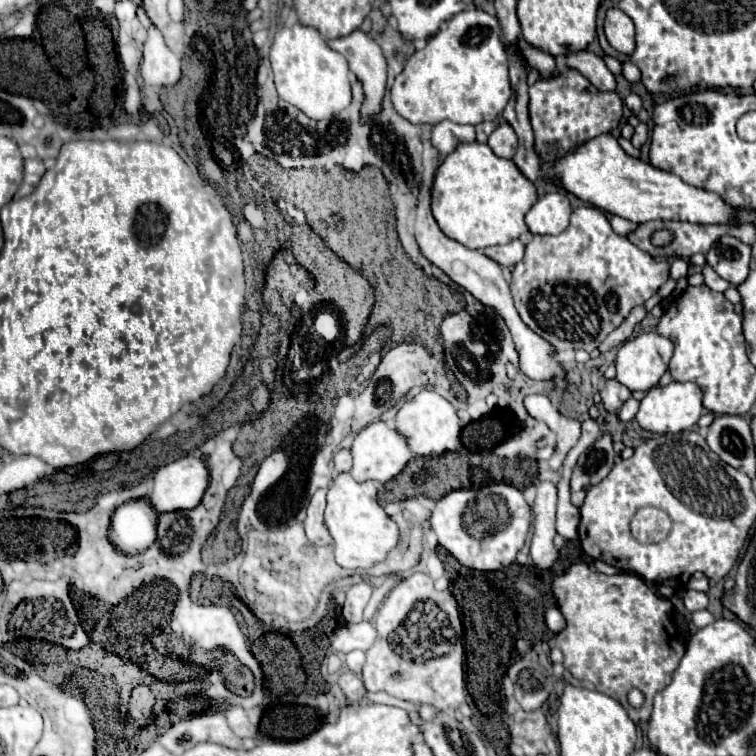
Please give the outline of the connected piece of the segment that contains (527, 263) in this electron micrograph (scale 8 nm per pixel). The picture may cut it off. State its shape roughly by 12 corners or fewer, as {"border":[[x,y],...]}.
{"border":[[576,208],[510,290],[556,350],[592,352],[670,264]]}

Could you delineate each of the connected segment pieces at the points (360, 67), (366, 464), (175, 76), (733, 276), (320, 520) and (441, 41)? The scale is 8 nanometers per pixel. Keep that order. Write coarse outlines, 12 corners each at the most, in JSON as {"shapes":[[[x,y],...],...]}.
{"shapes":[[[362,30],[326,44],[364,86],[362,120],[378,114],[386,60]],[[386,422],[366,426],[352,444],[356,482],[388,482],[412,452]],[[150,26],[140,62],[150,86],[180,80],[180,56]],[[722,236],[706,262],[740,286],[750,272],[750,246]],[[318,490],[304,520],[306,536],[328,546],[332,536],[324,524],[326,490]],[[480,8],[416,50],[390,98],[412,124],[500,122],[502,28]]]}

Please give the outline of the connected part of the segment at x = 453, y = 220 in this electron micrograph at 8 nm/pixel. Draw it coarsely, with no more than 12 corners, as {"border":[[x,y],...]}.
{"border":[[488,144],[436,172],[432,214],[466,248],[528,232],[536,186]]}

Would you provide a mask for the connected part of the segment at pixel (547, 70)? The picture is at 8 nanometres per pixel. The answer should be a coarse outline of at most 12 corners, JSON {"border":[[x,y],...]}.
{"border":[[520,44],[528,66],[554,74],[556,62],[548,52]]}

